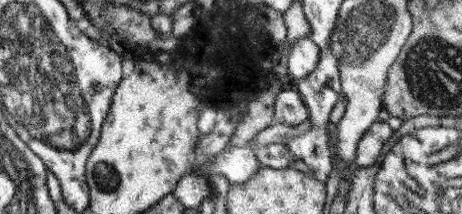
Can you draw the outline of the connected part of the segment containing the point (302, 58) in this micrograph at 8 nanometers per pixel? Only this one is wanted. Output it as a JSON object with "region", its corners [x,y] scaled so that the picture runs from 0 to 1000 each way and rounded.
{"region":[[[669,173],[643,182],[623,224],[621,313],[630,355],[641,369],[656,369],[669,341],[684,327],[695,266],[695,224]]]}

